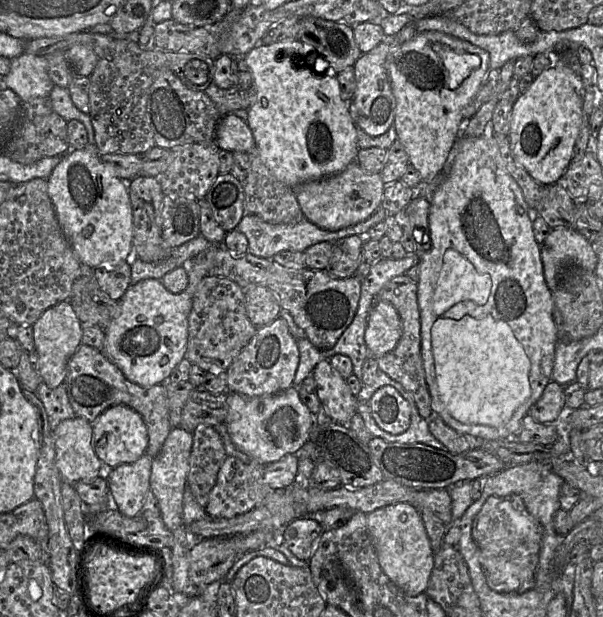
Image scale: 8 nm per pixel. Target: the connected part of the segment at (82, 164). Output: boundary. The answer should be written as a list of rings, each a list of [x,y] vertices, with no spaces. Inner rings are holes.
[[[95,144],[80,149],[70,149],[62,156],[47,179],[48,194],[59,223],[70,241],[79,261],[92,268],[116,266],[125,262],[133,251],[133,216],[127,182],[120,179],[114,168],[101,159]]]

